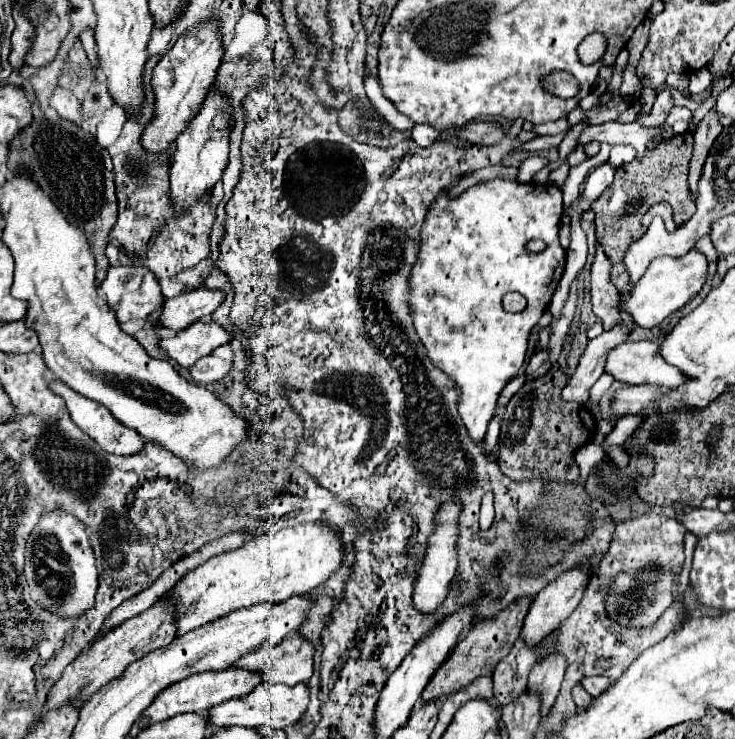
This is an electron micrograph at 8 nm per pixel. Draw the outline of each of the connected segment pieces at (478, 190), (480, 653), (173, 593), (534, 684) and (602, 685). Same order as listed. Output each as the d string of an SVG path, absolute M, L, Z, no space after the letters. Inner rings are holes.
M494 178L494 180L488 180L488 182L480 182L472 188L468 188L462 196L458 196L456 200L450 200L446 192L440 192L440 196L436 198L436 202L432 204L430 212L426 214L426 222L422 226L422 248L420 248L420 254L418 254L418 262L416 266L412 268L412 276L410 276L410 302L412 302L412 308L414 308L414 326L416 326L416 332L420 336L420 340L424 342L426 350L428 350L428 356L432 360L432 364L436 368L440 368L442 372L446 372L454 382L456 386L460 388L462 392L462 400L460 400L460 406L458 406L458 414L468 430L468 436L474 440L474 442L482 442L484 440L484 434L486 434L486 426L488 422L492 420L494 416L494 408L496 408L496 400L502 392L502 388L516 376L520 374L522 366L524 366L524 356L526 356L526 348L528 348L528 336L532 332L532 328L538 324L542 312L548 308L550 300L552 300L552 294L564 274L564 264L566 264L566 252L560 248L560 242L558 242L558 230L560 230L560 218L562 218L562 192L558 186L554 184L518 184L518 182L512 182L512 180L502 180L502 178ZM532 238L542 238L548 242L548 248L540 254L530 254L526 252L526 242L532 240ZM506 292L520 292L524 298L526 298L526 308L518 314L512 314L512 312L506 312L502 308L502 296Z
M520 598L514 604L510 604L506 610L498 612L498 616L494 620L486 620L486 622L478 622L472 626L472 630L466 634L466 638L462 638L448 654L448 658L442 662L442 666L436 670L436 674L430 678L428 686L422 692L422 704L438 700L442 696L454 694L456 690L462 690L464 686L472 684L478 676L486 676L492 674L494 668L498 666L498 662L502 658L508 656L510 648L514 646L514 642L520 636L522 630L522 620L528 614L530 608L530 598Z
M306 522L294 528L284 528L276 534L258 536L232 552L210 558L198 566L198 570L184 574L184 578L162 598L176 602L176 634L182 636L230 614L232 610L302 596L330 578L330 574L340 568L342 556L342 542L328 524Z
M552 654L552 656L544 658L542 662L538 662L530 672L528 690L540 692L540 696L542 696L542 716L548 714L548 710L552 708L552 704L558 696L566 666L568 664L564 662L562 654Z
M590 676L590 678L584 678L580 684L590 696L596 696L596 694L602 694L612 684L612 680L608 676Z

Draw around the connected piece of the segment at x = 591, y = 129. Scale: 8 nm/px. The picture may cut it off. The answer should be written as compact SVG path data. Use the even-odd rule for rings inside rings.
M636 122L632 124L598 124L598 126L586 126L578 138L576 146L586 146L590 142L608 142L608 144L632 144L636 148L636 159L641 159L646 150L648 140L654 138L658 128L644 128Z

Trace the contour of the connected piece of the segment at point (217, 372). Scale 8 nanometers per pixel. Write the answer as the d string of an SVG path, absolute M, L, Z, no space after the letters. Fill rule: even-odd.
M204 356L196 364L192 364L188 370L190 370L190 376L194 382L210 384L210 382L218 382L220 378L224 378L226 372L230 370L230 366L232 366L230 362L224 362L216 356Z

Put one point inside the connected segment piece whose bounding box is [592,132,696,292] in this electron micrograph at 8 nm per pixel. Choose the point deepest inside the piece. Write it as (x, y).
(660, 176)

